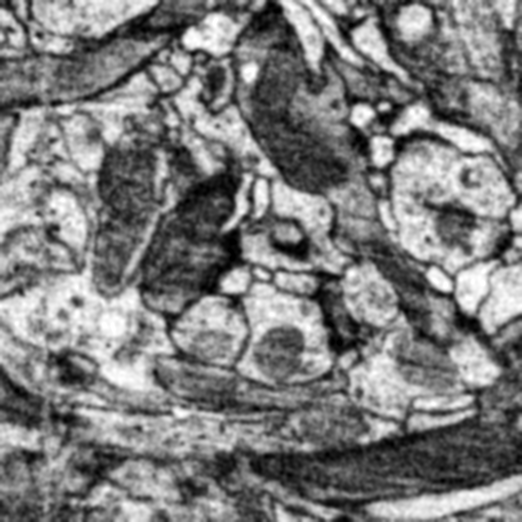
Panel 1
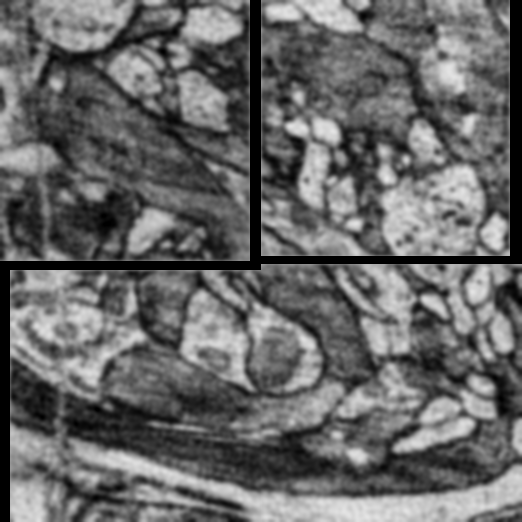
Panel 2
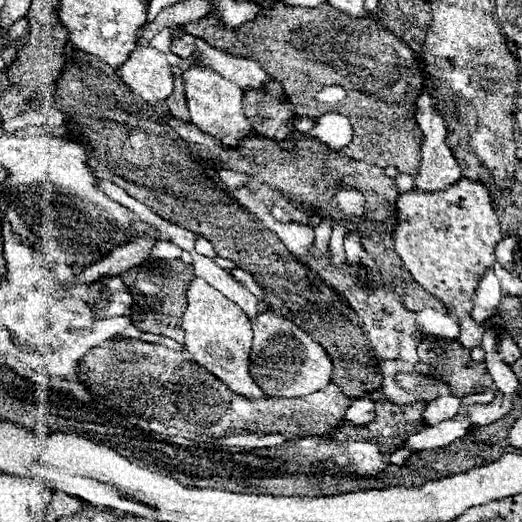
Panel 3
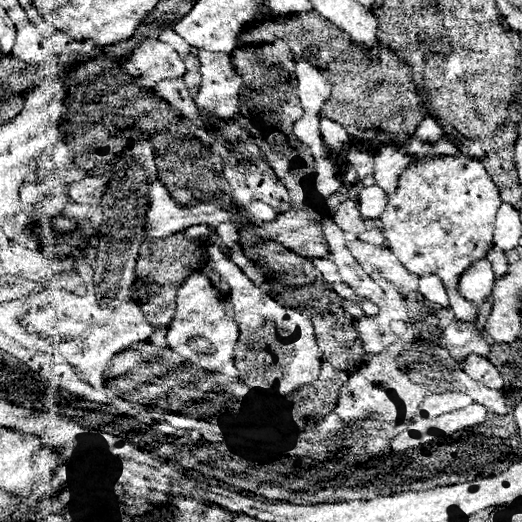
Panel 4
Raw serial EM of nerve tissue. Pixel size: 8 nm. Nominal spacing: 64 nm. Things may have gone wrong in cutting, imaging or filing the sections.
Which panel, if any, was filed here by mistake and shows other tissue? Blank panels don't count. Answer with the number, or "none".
none

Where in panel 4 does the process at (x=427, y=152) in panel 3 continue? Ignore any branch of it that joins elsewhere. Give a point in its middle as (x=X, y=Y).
(x=428, y=130)

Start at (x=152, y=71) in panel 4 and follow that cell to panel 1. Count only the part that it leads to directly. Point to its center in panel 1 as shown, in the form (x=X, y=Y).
(x=169, y=81)

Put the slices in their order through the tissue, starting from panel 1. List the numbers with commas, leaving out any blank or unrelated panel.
1, 4, 2, 3

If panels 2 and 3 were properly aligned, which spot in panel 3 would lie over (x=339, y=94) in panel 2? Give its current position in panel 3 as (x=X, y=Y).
(x=352, y=85)

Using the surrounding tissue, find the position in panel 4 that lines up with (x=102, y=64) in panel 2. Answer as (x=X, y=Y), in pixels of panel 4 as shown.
(x=124, y=55)

